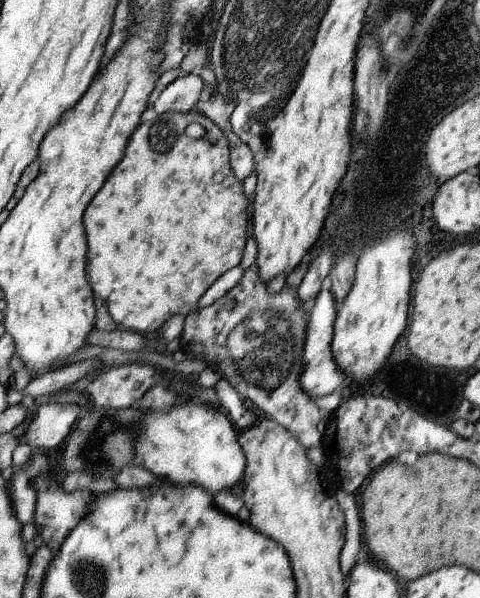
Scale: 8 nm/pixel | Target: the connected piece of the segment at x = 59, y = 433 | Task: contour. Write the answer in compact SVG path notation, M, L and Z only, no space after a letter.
M43 404L37 406L21 443L30 447L54 448L70 436L83 410L76 404Z

